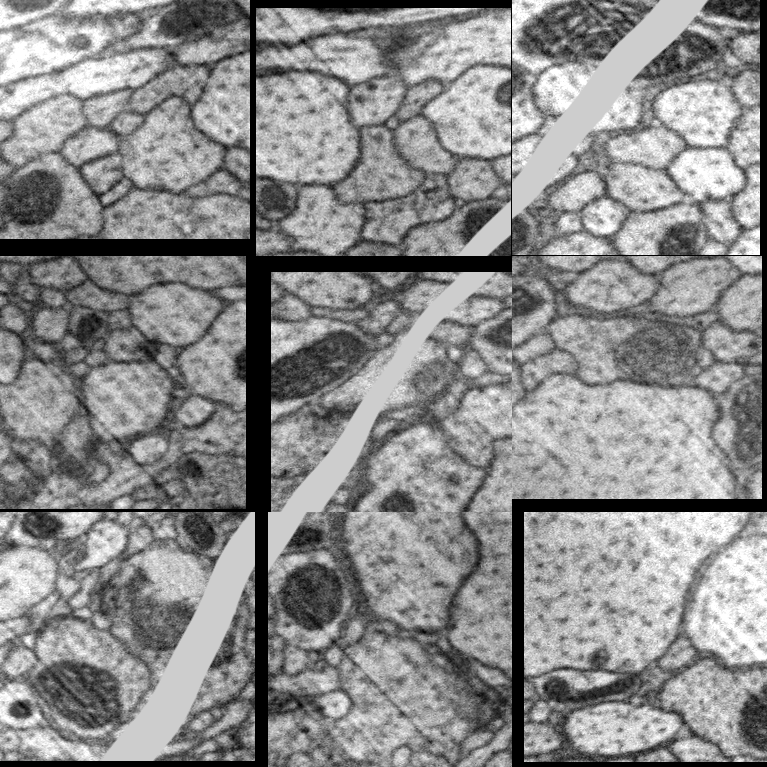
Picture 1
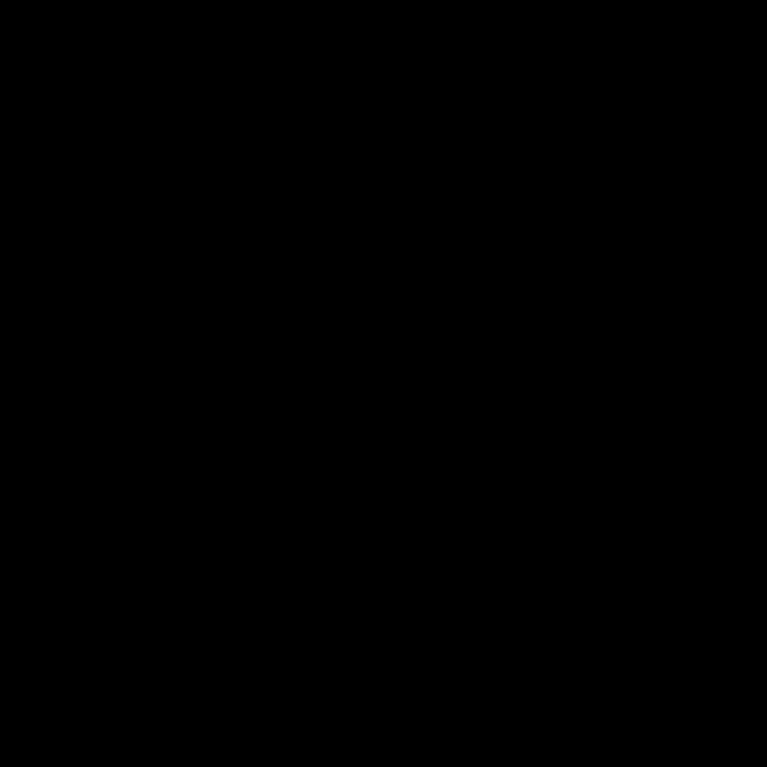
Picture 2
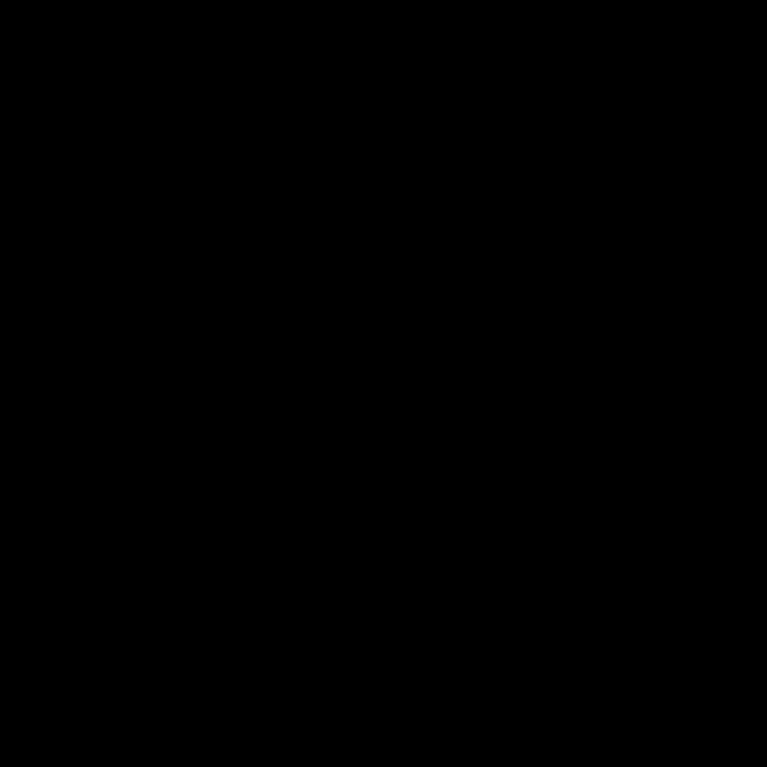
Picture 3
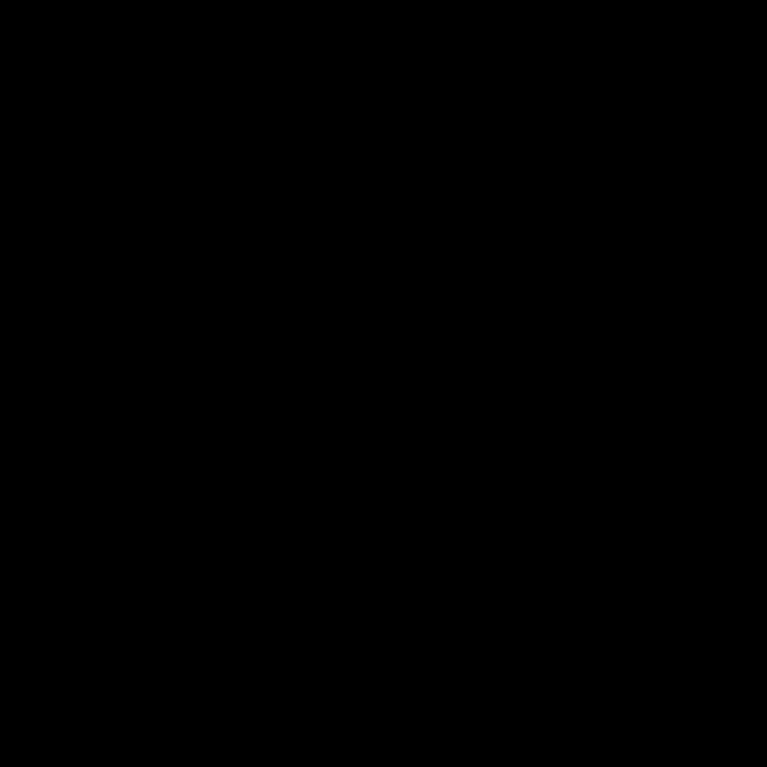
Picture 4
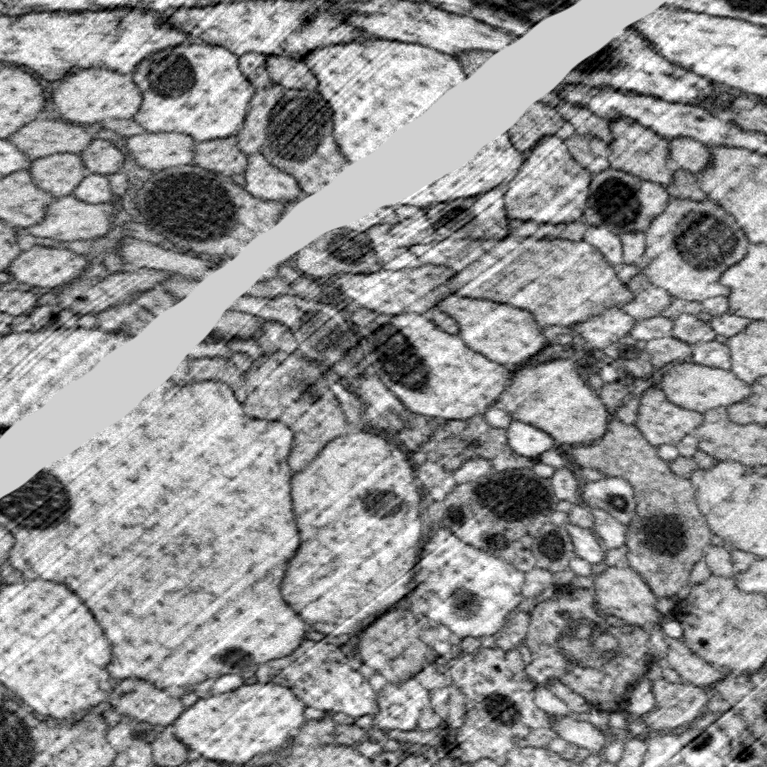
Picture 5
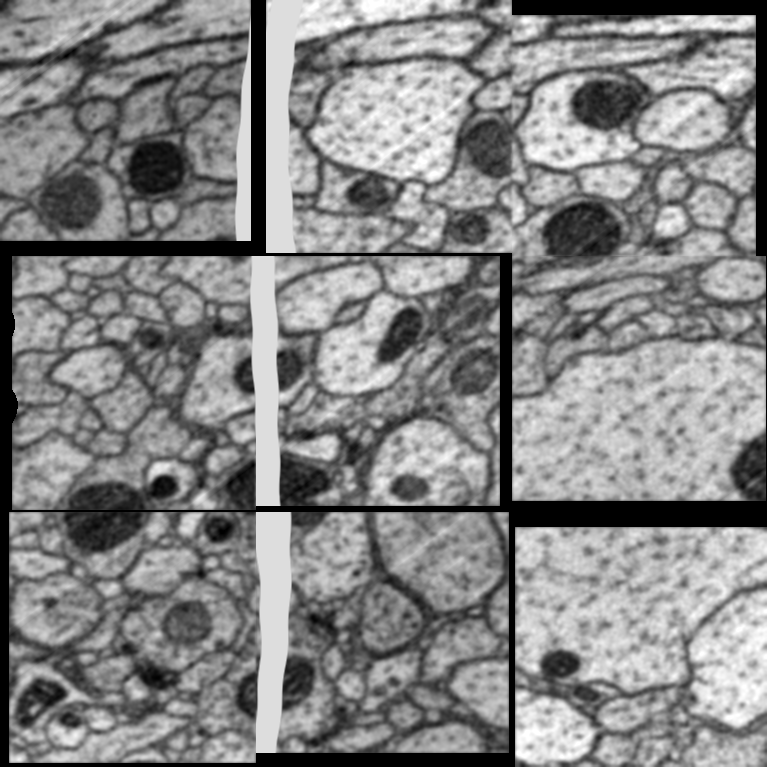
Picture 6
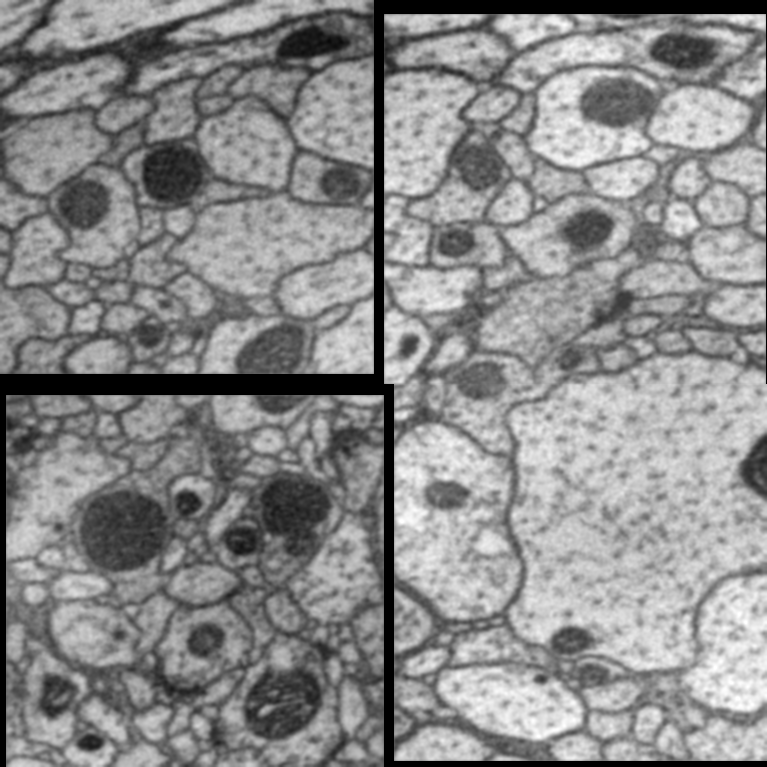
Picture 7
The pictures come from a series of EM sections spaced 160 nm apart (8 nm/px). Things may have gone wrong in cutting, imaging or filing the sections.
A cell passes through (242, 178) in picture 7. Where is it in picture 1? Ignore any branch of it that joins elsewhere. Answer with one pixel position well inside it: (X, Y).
(167, 153)

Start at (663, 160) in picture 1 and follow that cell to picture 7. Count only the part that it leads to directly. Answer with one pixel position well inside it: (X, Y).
(757, 171)

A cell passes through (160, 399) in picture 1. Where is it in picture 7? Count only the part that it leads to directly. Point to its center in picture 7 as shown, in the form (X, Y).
(249, 360)

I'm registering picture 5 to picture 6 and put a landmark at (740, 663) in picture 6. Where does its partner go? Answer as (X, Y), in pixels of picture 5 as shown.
(53, 664)

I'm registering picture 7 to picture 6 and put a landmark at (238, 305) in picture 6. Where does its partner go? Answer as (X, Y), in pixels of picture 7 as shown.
(238, 298)

